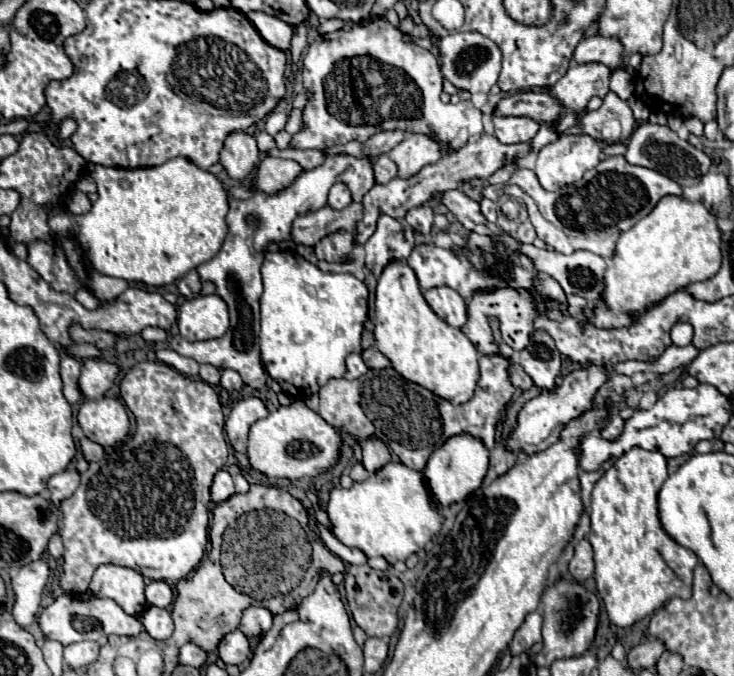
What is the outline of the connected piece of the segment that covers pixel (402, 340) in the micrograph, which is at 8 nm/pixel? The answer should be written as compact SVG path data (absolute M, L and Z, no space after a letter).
M397 260L383 270L377 282L375 342L403 378L425 386L453 404L463 404L473 396L479 378L477 348L459 328L443 322L429 308L413 270Z

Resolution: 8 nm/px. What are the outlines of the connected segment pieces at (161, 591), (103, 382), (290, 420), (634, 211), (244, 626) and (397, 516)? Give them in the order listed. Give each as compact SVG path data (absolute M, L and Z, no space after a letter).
M153 580L145 586L145 598L147 598L147 604L167 608L173 600L173 592L171 592L171 586L167 582Z
M85 360L79 376L79 390L85 398L101 398L113 386L119 368L105 360Z
M295 400L291 406L279 406L267 418L257 420L249 430L247 456L255 470L269 478L289 478L299 480L305 476L317 476L331 468L339 460L341 436L319 418L313 410L309 410L301 400Z
M611 156L601 160L595 166L595 172L589 172L587 178L581 180L579 188L571 184L559 192L545 192L539 186L533 170L517 170L515 176L509 180L509 184L489 186L483 190L483 196L489 200L497 200L501 194L519 196L525 202L531 224L535 226L537 232L541 232L539 238L545 240L549 246L553 246L557 252L571 254L575 250L591 250L603 258L609 258L613 246L603 246L603 240L621 234L619 222L627 218L631 218L631 224L639 222L655 208L655 204L663 196L669 194L683 196L683 190L681 186L677 186L677 182L665 178L655 170L643 166L631 166L625 160L625 156Z
M249 606L243 612L239 630L245 636L259 636L259 634L265 634L271 628L271 620L273 620L273 614L267 608L263 608L263 606Z
M401 462L385 464L351 488L333 488L327 516L339 542L361 548L367 556L383 556L389 564L407 560L413 552L419 552L443 524L443 518L439 518L437 510L431 506L423 472L409 470Z

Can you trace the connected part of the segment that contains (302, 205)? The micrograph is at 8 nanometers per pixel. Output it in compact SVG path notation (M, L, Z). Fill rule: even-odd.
M335 154L329 156L321 166L313 170L303 170L295 182L275 194L257 192L249 200L229 200L229 234L221 246L221 250L205 264L197 268L201 280L211 280L217 286L217 294L223 300L231 302L231 328L225 332L225 336L205 342L189 342L181 338L179 334L169 340L169 346L187 358L193 358L199 364L211 364L215 368L233 368L241 374L243 382L251 388L263 388L267 374L261 364L261 352L259 352L259 298L263 294L263 282L261 282L261 262L265 256L265 248L269 242L289 240L291 222L297 218L299 212L315 212L327 204L327 192L335 182L345 182L353 194L353 200L361 200L373 186L373 166L369 158L355 158L349 154ZM261 230L265 230L261 234ZM265 238L267 244L261 244Z

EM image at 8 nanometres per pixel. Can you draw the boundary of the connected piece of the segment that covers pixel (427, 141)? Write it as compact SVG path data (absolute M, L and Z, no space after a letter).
M405 134L403 142L389 152L389 158L399 166L399 176L409 178L423 166L437 162L443 154L445 150L437 138L429 138L427 134Z

